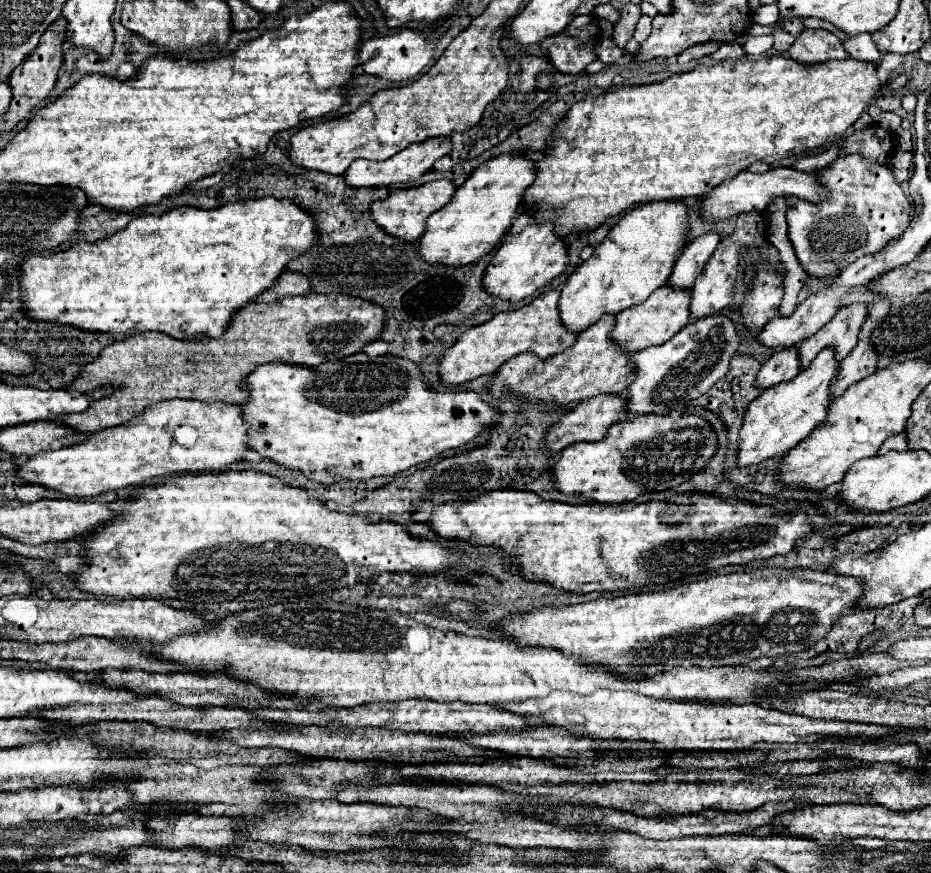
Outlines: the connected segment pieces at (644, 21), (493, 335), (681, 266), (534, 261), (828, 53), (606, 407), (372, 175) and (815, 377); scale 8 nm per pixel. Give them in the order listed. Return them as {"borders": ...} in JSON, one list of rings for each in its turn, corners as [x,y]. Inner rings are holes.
{"borders":[[[[641,16],[639,22],[637,22],[637,28],[635,28],[635,40],[643,42],[649,34],[651,34],[651,18],[649,16]]],[[[549,290],[515,312],[501,312],[489,322],[465,330],[459,340],[451,348],[445,348],[443,356],[439,358],[439,380],[443,384],[463,384],[483,374],[493,374],[503,362],[523,352],[533,352],[541,360],[563,352],[575,342],[577,334],[563,328],[557,302],[559,290]]],[[[713,232],[703,234],[693,242],[689,242],[683,248],[683,254],[677,258],[667,284],[677,290],[689,290],[693,286],[693,280],[701,274],[701,268],[707,262],[707,258],[717,248],[717,244],[719,244],[719,236]]],[[[529,224],[523,232],[507,238],[497,248],[489,266],[483,274],[483,288],[501,300],[511,304],[521,302],[527,296],[533,296],[539,288],[547,286],[557,278],[567,266],[567,244],[553,234],[553,224]]],[[[805,30],[789,50],[791,58],[811,66],[827,60],[845,60],[849,54],[843,48],[843,42],[827,30]]],[[[601,394],[601,396],[595,396],[595,398],[583,400],[573,410],[569,410],[557,424],[553,424],[553,428],[549,428],[549,432],[545,432],[545,436],[543,436],[545,448],[551,452],[551,456],[555,456],[563,448],[567,448],[569,444],[575,444],[575,442],[597,442],[597,440],[601,440],[601,436],[607,434],[607,430],[609,430],[609,426],[613,422],[617,422],[619,418],[629,416],[625,412],[627,412],[627,406],[625,406],[625,398],[621,398],[621,396]]],[[[433,138],[433,140],[427,140],[425,144],[411,144],[409,148],[401,150],[397,156],[391,156],[389,160],[385,162],[373,162],[373,160],[357,160],[349,170],[347,170],[347,176],[345,176],[345,182],[351,186],[351,188],[379,188],[379,186],[385,186],[385,188],[391,188],[391,186],[397,186],[397,184],[403,184],[403,182],[411,182],[411,180],[417,180],[421,174],[429,172],[431,166],[445,154],[451,152],[451,142],[449,138]]],[[[825,348],[817,354],[807,370],[801,370],[789,382],[767,388],[759,398],[755,398],[745,412],[743,426],[739,430],[737,464],[753,466],[761,464],[767,458],[779,458],[781,454],[797,446],[797,442],[801,442],[805,436],[809,436],[811,430],[825,420],[831,402],[829,384],[835,378],[837,368],[839,366],[835,362],[835,354]]]]}

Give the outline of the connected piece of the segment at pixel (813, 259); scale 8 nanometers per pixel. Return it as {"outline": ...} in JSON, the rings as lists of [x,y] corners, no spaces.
{"outline":[[[857,154],[841,156],[827,164],[825,168],[817,170],[819,182],[827,188],[825,200],[817,204],[809,204],[805,200],[797,200],[797,196],[785,196],[787,202],[787,236],[795,250],[795,256],[801,268],[815,278],[835,278],[845,266],[853,264],[857,258],[867,254],[881,252],[891,240],[899,238],[901,232],[909,226],[911,220],[911,202],[905,196],[901,184],[895,182],[893,172],[887,166],[881,166],[873,160],[865,160]]]}

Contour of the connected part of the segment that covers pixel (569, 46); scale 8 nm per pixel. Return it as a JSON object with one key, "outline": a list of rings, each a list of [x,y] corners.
{"outline":[[[565,32],[557,34],[553,44],[547,48],[549,62],[563,74],[579,74],[583,72],[593,60],[597,60],[595,54],[595,40],[591,42],[579,42],[577,38],[567,36]]]}

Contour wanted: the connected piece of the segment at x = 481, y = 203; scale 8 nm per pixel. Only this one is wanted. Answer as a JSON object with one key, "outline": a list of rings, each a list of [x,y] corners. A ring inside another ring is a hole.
{"outline":[[[521,152],[501,154],[479,166],[461,188],[455,190],[453,200],[429,216],[425,232],[419,238],[419,256],[433,266],[461,268],[477,262],[489,254],[505,236],[513,218],[521,212],[521,196],[535,180],[535,162]]]}

